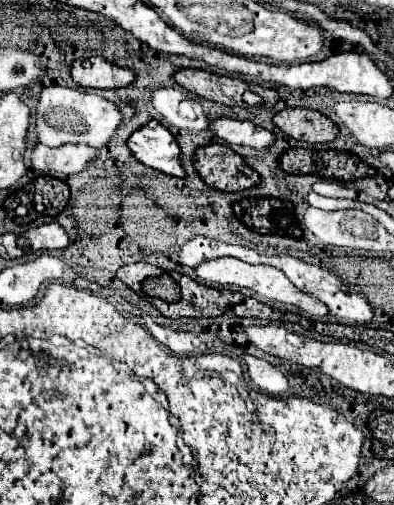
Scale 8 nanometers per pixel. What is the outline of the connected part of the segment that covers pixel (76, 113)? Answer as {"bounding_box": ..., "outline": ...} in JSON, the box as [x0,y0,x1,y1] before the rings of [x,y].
{"bounding_box":[35,85,119,147],"outline":[[[59,85],[43,87],[39,93],[35,109],[35,133],[37,139],[47,147],[59,147],[63,143],[83,143],[89,147],[101,147],[109,141],[119,123],[119,109],[95,93]]]}

